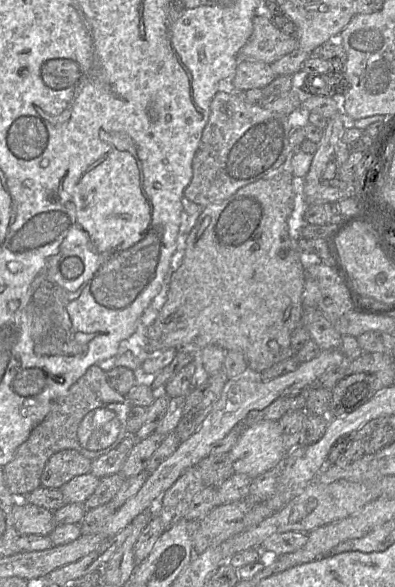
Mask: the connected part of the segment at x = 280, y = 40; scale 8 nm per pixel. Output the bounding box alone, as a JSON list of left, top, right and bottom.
[239,16,298,64]

